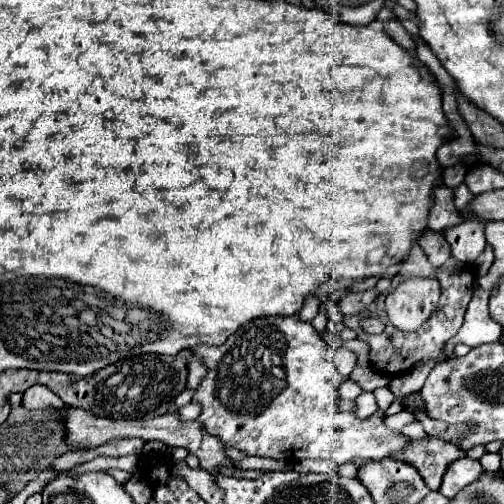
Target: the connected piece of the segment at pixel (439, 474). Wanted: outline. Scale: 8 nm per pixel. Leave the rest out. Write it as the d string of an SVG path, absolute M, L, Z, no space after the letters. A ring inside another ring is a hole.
M426 437L422 441L412 441L404 451L396 453L394 457L414 465L420 471L420 475L424 477L426 485L432 491L438 491L442 477L444 477L446 469L450 467L450 463L454 463L456 459L460 459L464 455L466 455L466 451L458 445L452 445L438 437Z

